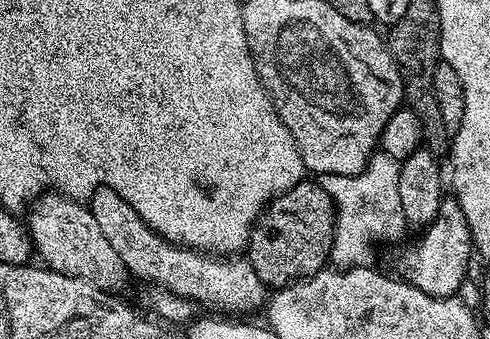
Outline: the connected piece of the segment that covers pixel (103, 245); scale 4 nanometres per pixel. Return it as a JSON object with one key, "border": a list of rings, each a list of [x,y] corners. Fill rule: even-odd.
{"border":[[[45,194],[30,208],[32,217],[26,220],[31,235],[34,252],[41,256],[43,267],[53,268],[58,274],[70,278],[82,278],[95,288],[113,294],[130,280],[130,273],[122,258],[110,246],[110,241],[102,235],[102,229],[94,218],[91,207],[59,194]]]}

